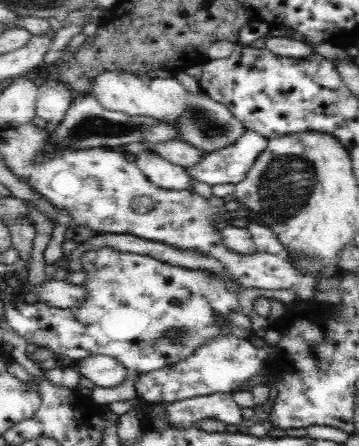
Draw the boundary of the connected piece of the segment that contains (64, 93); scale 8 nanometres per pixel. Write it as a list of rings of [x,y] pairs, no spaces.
[[[48,79],[46,81],[45,84],[38,87],[36,114],[45,122],[59,124],[65,118],[73,102],[74,92],[61,81]]]

